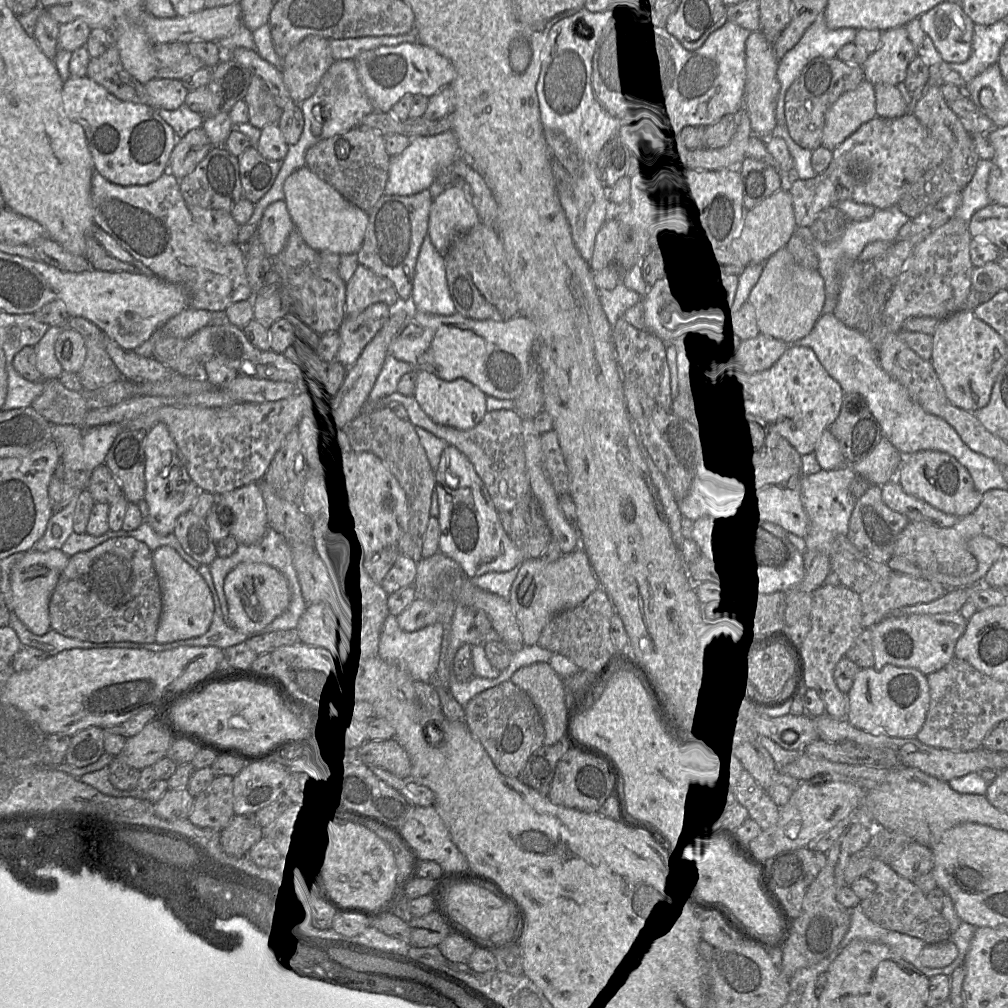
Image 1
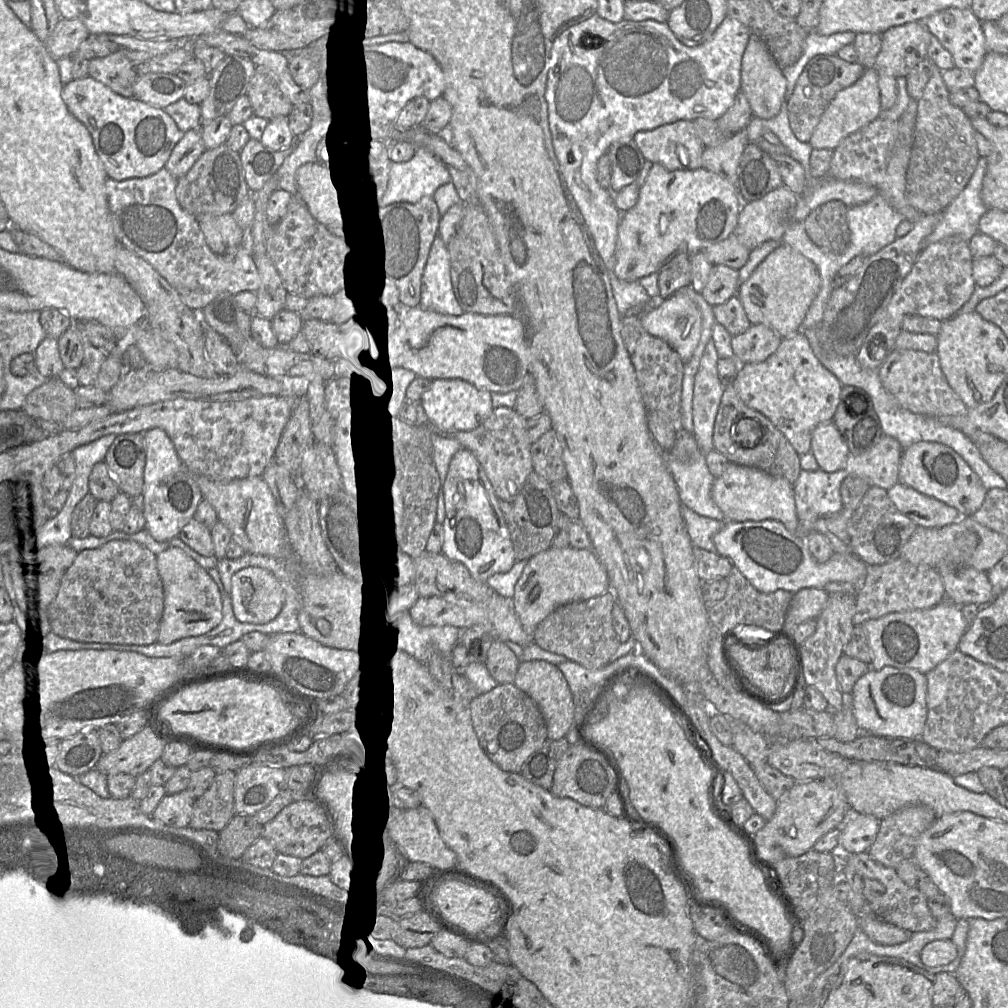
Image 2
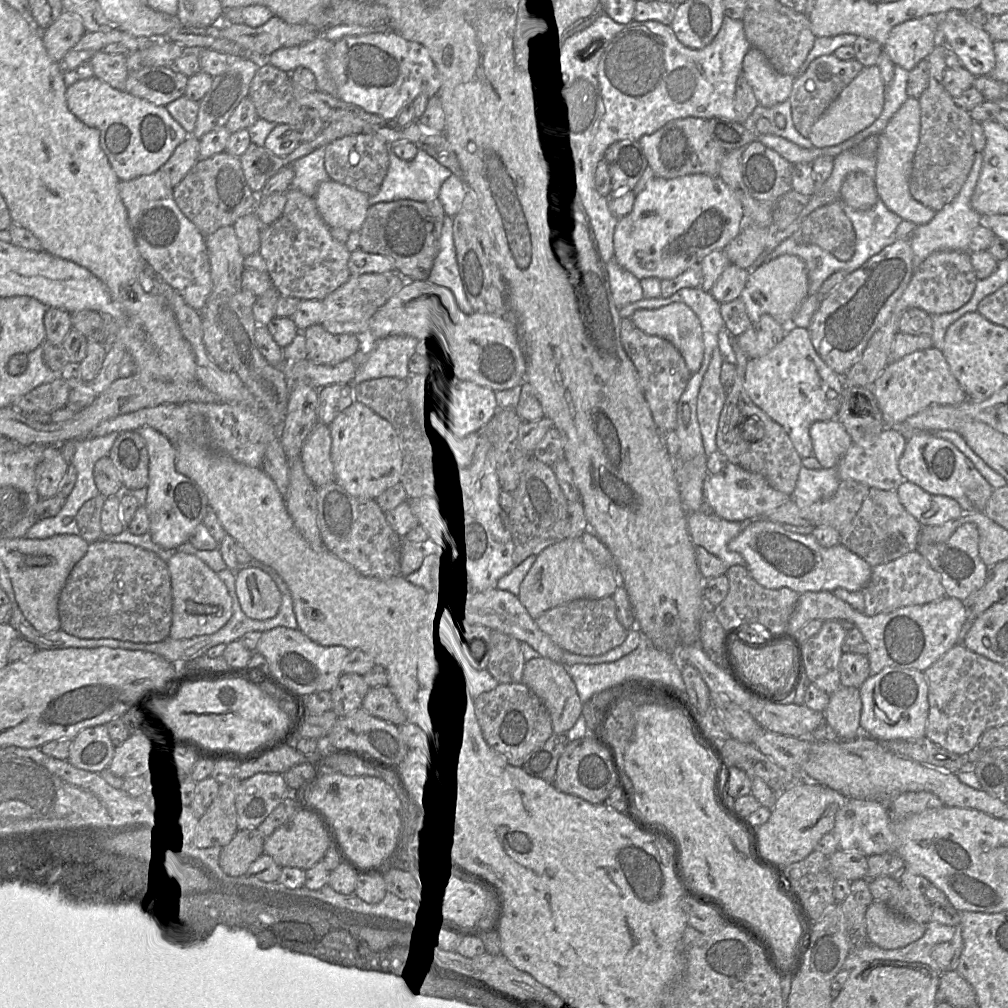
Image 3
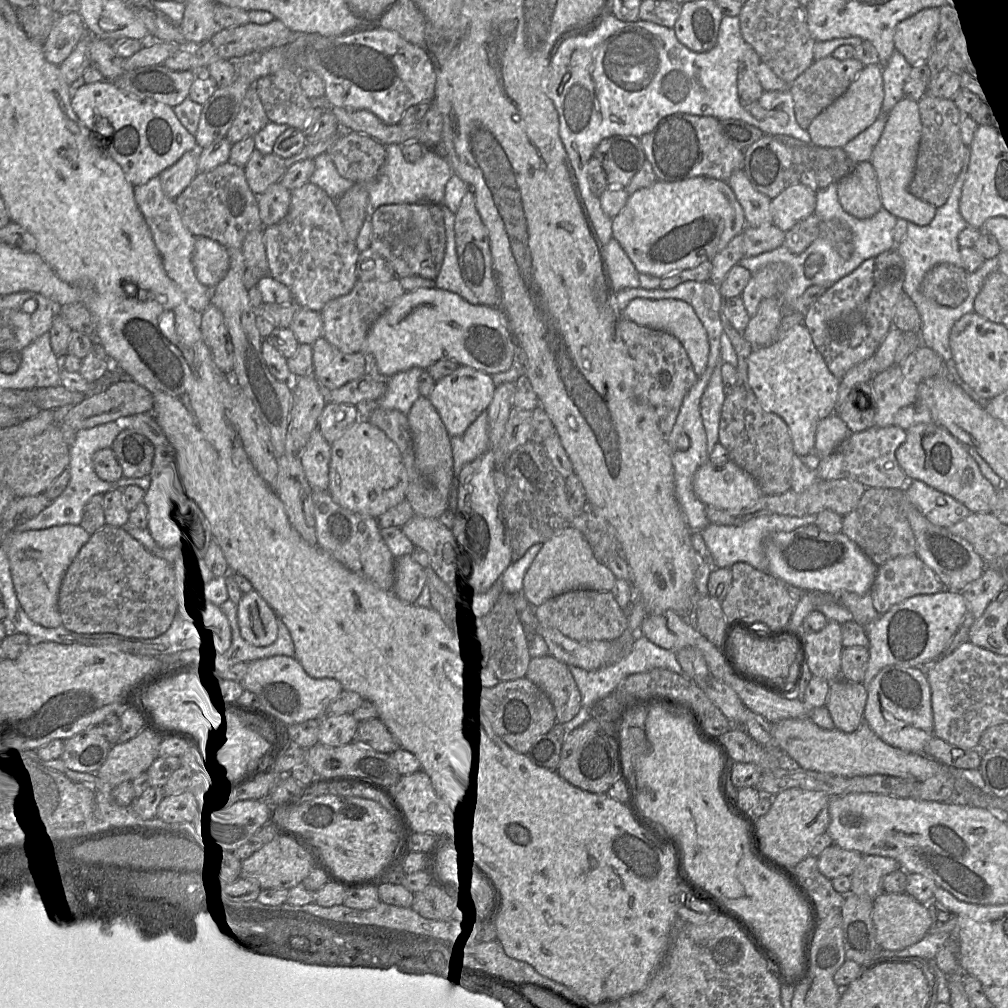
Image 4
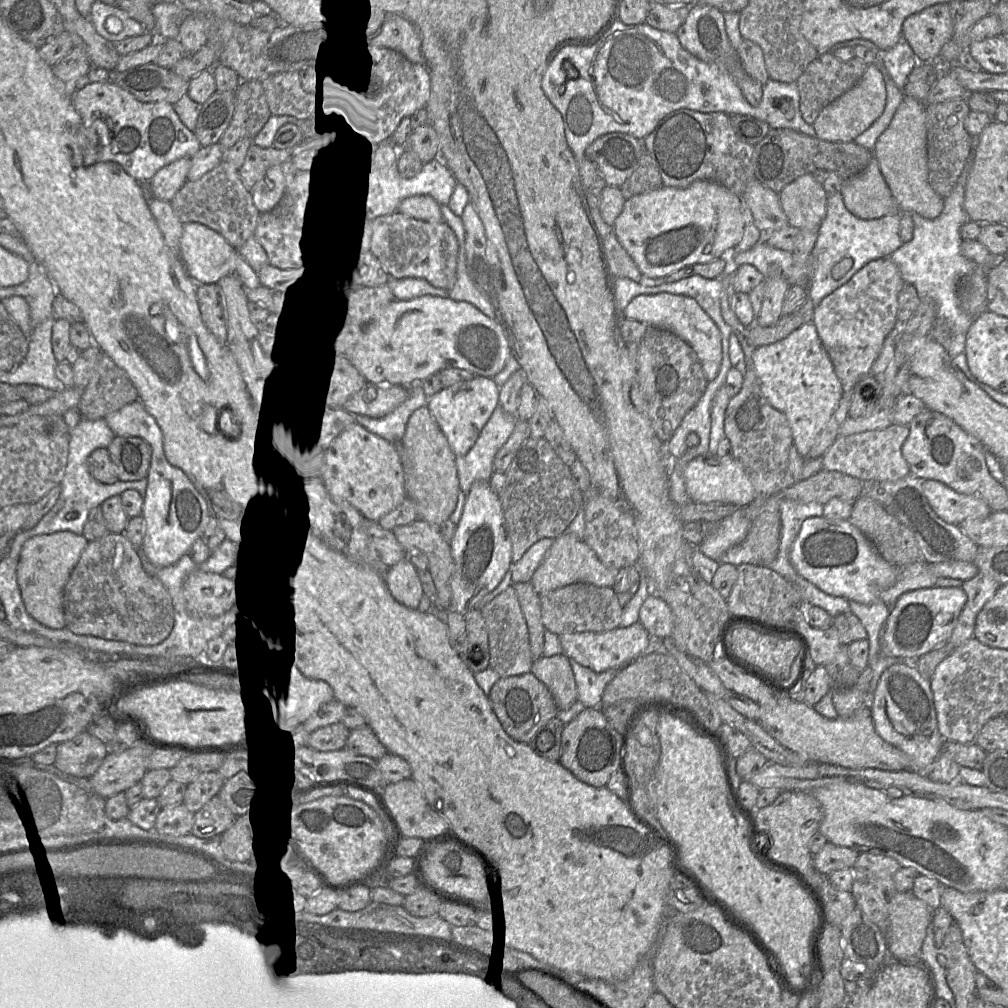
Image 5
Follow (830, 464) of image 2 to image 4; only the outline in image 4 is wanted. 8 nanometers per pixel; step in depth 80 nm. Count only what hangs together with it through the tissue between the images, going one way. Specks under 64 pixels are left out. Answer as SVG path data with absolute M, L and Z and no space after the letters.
M831 414L821 420L815 432L814 450L823 459L838 447L850 434L846 424L836 414Z

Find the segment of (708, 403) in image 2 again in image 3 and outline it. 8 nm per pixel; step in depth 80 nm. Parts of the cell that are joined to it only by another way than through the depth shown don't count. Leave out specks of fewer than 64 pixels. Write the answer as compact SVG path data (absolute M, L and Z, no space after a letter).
M715 348L697 397L697 419L707 456L718 450L716 433L720 414L728 393L724 390L720 381L722 363L720 350Z

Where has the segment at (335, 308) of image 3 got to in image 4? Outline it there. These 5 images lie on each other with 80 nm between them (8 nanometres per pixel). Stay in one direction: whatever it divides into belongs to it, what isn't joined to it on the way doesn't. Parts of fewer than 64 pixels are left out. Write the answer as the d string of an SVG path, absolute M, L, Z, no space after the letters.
M399 279L380 281L356 281L352 290L329 301L321 310L323 337L345 354L362 351L367 334L376 320L405 293Z

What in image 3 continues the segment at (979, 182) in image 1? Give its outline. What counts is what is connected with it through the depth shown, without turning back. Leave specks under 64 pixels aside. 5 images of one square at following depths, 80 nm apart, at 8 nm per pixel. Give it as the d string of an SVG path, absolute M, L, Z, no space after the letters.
M976 153L975 161L968 177L957 196L940 211L930 222L915 227L910 237L910 243L914 255L914 270L933 252L942 250L956 250L969 252L969 243L975 228L982 223L982 218L971 205L971 197L976 187L982 168L982 153Z

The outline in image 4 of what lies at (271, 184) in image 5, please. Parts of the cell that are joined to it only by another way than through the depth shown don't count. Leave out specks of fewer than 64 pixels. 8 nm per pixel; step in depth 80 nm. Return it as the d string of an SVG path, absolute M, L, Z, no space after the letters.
M280 182L272 184L263 194L257 196L263 227L280 222L288 212L290 200L291 192Z

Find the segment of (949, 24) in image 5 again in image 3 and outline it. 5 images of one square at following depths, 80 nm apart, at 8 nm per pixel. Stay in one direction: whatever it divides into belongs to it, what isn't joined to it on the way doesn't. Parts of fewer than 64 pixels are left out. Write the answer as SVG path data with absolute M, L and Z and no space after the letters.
M928 15L903 22L889 32L883 51L895 66L911 71L938 44L940 16Z

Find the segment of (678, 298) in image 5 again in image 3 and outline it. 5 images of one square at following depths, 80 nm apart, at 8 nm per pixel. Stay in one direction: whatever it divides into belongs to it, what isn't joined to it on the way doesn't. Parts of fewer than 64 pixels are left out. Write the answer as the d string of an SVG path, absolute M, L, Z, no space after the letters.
M672 302L655 309L638 309L631 319L646 334L659 336L671 342L681 353L692 374L700 369L704 356L702 327L695 312L685 303Z

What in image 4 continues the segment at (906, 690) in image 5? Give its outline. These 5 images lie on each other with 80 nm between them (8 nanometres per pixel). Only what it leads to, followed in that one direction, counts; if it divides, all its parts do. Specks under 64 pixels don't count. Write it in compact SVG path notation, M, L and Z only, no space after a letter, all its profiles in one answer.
M887 666L867 685L867 693L864 722L874 733L893 747L907 752L922 753L926 743L934 737L931 689L923 667Z

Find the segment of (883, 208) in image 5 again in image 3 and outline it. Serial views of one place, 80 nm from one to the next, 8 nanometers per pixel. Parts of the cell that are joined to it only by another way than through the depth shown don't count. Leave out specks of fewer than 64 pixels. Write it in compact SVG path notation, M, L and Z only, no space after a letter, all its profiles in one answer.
M862 172L851 173L842 183L840 201L855 210L868 210L878 200L875 181L867 174Z

